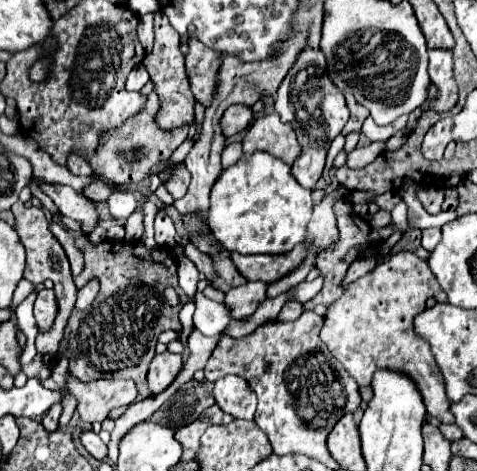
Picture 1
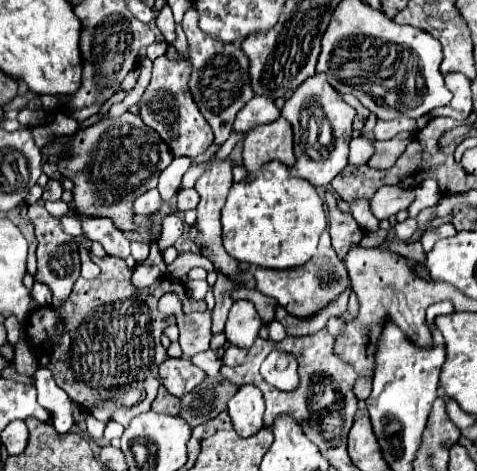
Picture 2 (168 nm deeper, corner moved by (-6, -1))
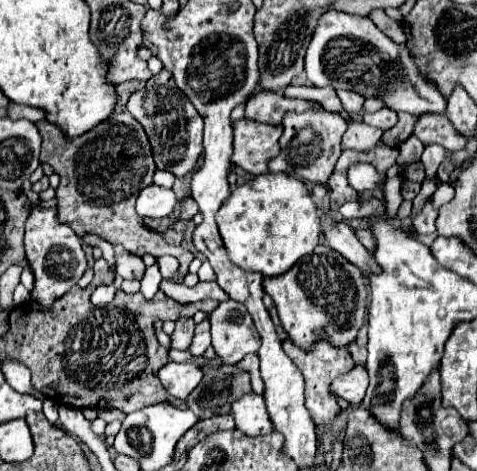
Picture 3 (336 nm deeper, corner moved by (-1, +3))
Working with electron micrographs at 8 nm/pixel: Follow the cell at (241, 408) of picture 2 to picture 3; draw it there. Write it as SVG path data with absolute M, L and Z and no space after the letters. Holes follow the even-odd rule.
M245 394L243 398L231 404L231 412L235 416L235 428L247 436L259 436L273 432L273 424L265 410L263 396L259 394Z

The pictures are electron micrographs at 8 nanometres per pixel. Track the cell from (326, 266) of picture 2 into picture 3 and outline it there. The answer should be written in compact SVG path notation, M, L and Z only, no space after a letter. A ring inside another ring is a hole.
M319 244L313 254L303 256L287 274L279 274L279 278L263 278L263 288L275 302L281 326L297 346L307 348L317 338L329 338L335 346L355 342L365 318L369 292L361 270L329 246Z

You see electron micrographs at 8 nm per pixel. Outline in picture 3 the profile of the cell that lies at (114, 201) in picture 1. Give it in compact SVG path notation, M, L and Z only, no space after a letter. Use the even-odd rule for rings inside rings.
M151 184L139 192L137 214L141 218L165 218L173 212L177 204L179 204L179 198L175 196L173 190Z

